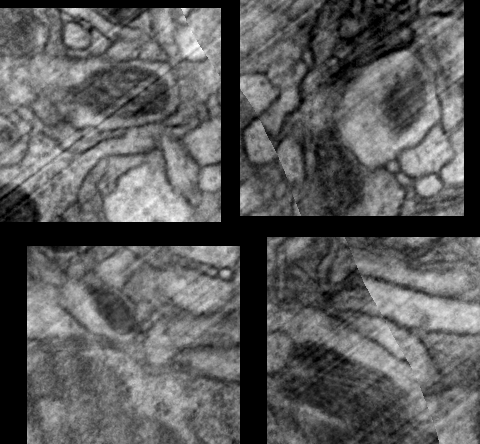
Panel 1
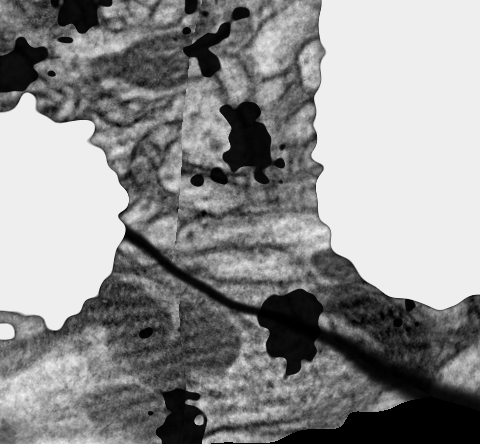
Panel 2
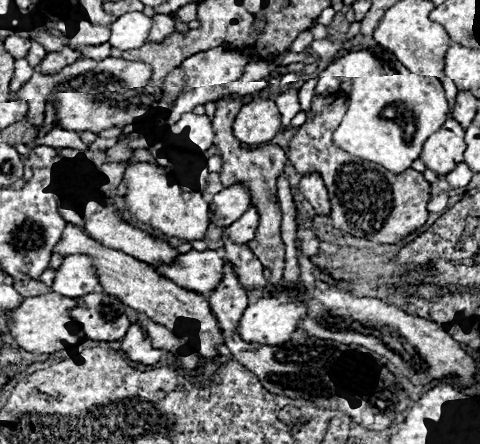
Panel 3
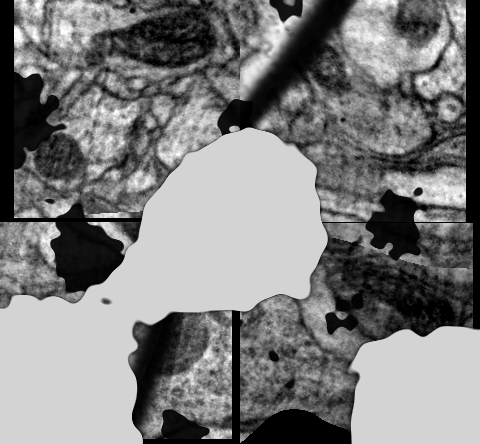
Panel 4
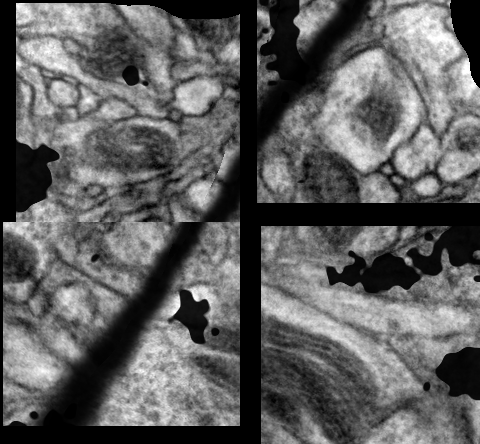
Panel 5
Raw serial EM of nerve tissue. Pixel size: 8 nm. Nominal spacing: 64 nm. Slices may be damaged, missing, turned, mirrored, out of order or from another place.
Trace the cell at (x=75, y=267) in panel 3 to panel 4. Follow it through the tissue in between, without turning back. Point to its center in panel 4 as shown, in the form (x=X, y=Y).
(x=146, y=175)

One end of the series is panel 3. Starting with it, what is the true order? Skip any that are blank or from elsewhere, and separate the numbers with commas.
3, 5, 1, 2, 4

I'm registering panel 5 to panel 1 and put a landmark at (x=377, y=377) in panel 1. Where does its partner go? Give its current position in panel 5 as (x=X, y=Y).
(x=322, y=343)

